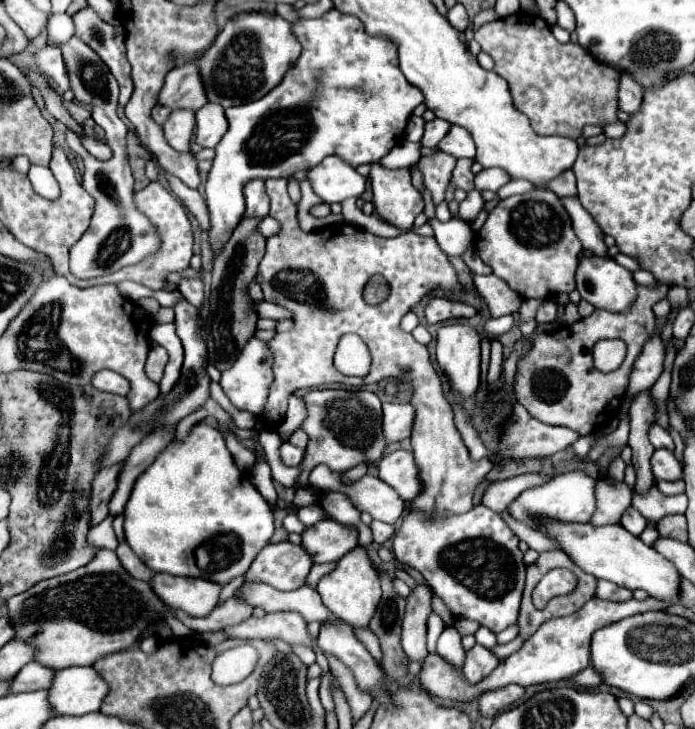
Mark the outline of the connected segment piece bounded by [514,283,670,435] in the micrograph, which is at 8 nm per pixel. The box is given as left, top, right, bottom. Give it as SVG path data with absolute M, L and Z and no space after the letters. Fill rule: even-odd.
M656 283L652 287L638 285L638 297L628 313L596 309L590 317L580 319L574 325L562 325L552 333L534 333L530 339L532 347L520 357L514 375L516 399L520 399L528 413L538 421L574 429L578 435L588 435L606 427L608 421L618 413L636 357L640 355L644 343L656 335L656 317L652 305L664 299L668 289L670 287L664 283ZM606 337L616 337L628 343L624 363L612 373L602 373L592 363L592 347Z

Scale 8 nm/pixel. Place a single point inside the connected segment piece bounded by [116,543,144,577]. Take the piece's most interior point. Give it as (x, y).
(127, 558)

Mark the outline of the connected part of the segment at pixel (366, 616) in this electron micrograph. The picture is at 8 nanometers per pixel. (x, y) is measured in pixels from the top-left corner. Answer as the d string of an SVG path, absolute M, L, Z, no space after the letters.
M358 547L358 549L352 549L352 553L346 553L338 561L338 567L330 575L324 575L320 579L318 593L324 601L324 605L332 613L336 613L338 619L342 619L358 629L368 627L368 623L374 617L376 607L380 603L380 579L378 579L376 567L374 567L372 559L368 557L366 549Z

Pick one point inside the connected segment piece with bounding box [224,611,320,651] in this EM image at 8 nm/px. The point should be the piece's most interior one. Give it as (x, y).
(290, 627)

